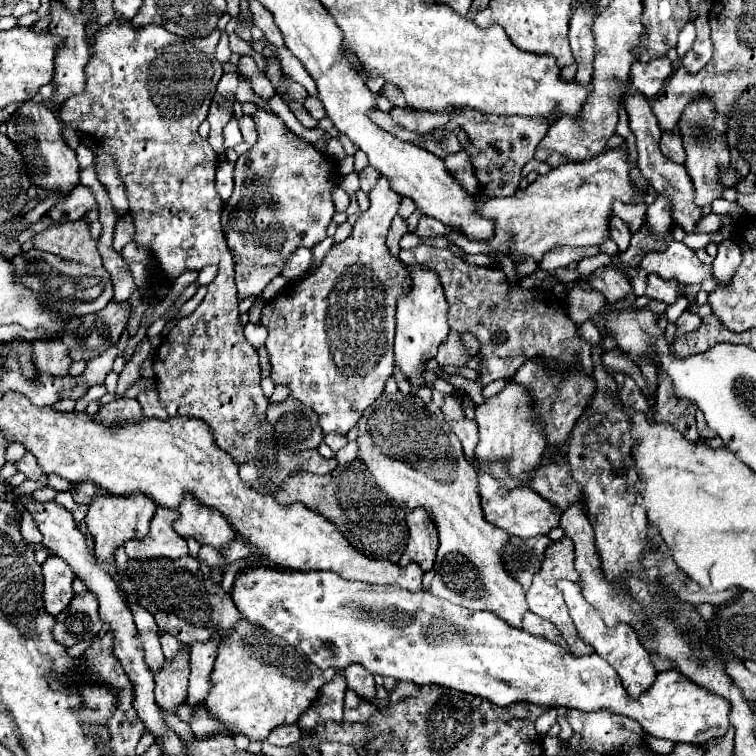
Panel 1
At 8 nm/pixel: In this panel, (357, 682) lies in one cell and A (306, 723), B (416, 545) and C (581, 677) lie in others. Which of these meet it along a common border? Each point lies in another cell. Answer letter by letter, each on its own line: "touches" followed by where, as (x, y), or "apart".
A: touches (344, 679)
B: apart
C: touches (361, 665)

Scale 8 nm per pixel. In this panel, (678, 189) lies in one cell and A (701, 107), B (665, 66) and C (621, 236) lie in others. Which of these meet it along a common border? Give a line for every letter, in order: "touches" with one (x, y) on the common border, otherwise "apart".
A: touches (693, 186)
B: touches (639, 92)
C: apart

